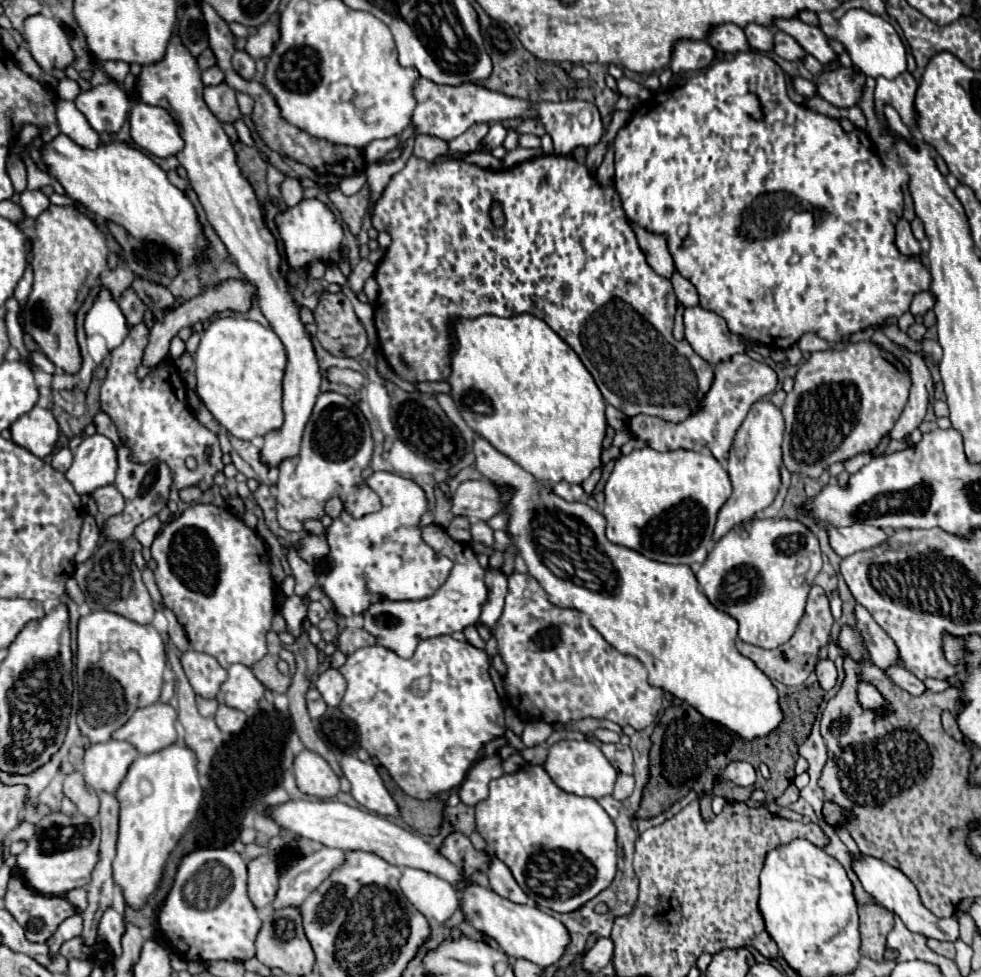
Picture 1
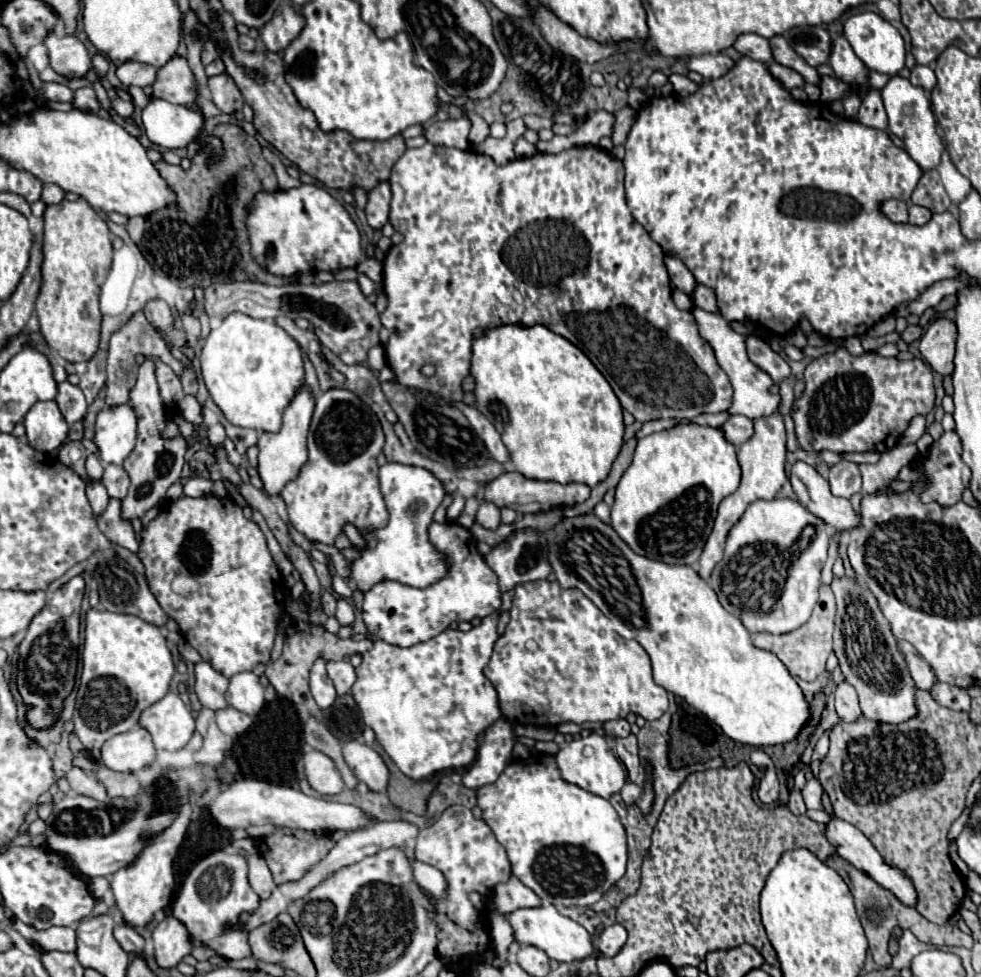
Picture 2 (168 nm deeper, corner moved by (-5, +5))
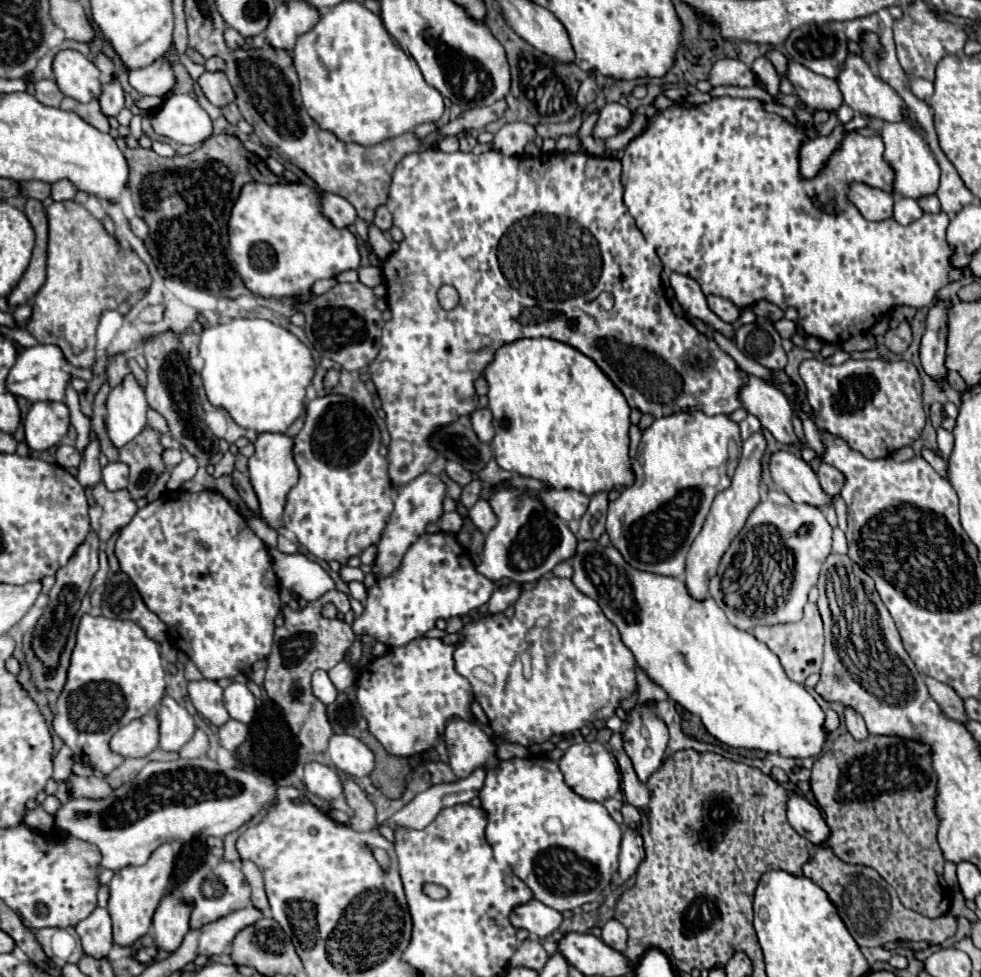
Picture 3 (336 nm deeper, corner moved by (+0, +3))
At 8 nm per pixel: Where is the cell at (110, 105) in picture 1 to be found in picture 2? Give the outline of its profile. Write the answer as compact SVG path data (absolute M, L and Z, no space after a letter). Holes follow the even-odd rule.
M43 83L43 93L47 99L59 103L69 103L73 99L73 91L61 83Z

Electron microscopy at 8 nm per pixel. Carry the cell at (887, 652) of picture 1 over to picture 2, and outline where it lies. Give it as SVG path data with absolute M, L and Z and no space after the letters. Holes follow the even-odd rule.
M899 641L899 649L901 649L901 653L905 653L905 659L909 661L909 671L913 675L913 679L917 681L917 687L923 691L931 691L931 687L937 683L937 677L935 677L933 669L929 667L929 663L907 641Z

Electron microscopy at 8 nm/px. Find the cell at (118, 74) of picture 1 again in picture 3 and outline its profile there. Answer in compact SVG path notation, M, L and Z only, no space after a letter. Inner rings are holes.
M158 59L156 63L130 71L128 83L140 93L140 95L156 95L164 97L174 87L174 73L166 59Z

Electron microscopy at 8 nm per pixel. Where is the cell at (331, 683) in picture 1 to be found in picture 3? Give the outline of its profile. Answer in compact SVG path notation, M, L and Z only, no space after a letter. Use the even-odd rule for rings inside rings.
M340 661L336 667L332 667L328 671L328 677L338 691L346 691L354 683L354 671L346 661Z

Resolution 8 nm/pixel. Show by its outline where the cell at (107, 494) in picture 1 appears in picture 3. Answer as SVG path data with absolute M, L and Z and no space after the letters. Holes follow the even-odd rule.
M120 461L108 463L102 467L102 483L108 487L108 491L120 491L128 485L128 467Z

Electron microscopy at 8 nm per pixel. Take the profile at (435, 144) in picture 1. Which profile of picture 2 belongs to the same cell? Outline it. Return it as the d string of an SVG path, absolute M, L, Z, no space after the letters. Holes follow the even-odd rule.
M457 117L457 119L447 119L447 121L435 121L425 129L427 141L435 145L445 145L445 147L455 147L455 149L469 149L471 143L467 139L471 129L469 117Z

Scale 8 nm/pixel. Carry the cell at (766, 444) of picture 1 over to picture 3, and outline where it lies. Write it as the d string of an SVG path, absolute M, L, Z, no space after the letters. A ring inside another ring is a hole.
M762 431L750 435L744 441L744 449L742 449L742 457L740 463L736 467L736 473L732 477L732 485L718 493L712 509L706 517L706 523L700 531L700 535L694 539L688 559L686 559L686 587L690 591L690 595L694 599L706 599L708 595L708 581L716 575L716 569L720 565L720 557L724 555L724 551L730 547L732 539L738 535L738 531L744 527L750 511L760 503L760 479L762 479L762 459L764 459L764 451L766 451L766 439L762 435Z

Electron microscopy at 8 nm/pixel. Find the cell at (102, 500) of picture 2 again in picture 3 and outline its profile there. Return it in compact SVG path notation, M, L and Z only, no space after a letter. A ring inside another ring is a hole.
M90 433L90 445L86 447L86 453L82 457L82 463L78 465L78 475L76 475L82 487L94 487L96 483L100 483L102 477L100 477L98 455L100 455L100 445L96 437Z

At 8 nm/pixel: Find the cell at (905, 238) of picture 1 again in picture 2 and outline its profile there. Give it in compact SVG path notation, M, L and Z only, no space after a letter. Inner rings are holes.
M889 199L881 203L881 213L893 223L907 223L907 203L899 199Z

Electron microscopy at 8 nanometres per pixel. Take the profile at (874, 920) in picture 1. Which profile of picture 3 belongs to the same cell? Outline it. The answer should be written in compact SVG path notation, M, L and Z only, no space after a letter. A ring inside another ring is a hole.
M816 847L816 851L806 861L802 871L806 877L810 877L828 893L832 903L838 907L838 913L842 921L846 923L850 935L856 939L860 947L880 947L888 941L900 941L900 939L926 941L928 945L940 945L956 933L956 925L958 925L956 917L946 913L938 919L928 919L920 913L906 909L900 903L896 891L874 869L864 867L864 865L844 863L842 859L836 859L830 847Z

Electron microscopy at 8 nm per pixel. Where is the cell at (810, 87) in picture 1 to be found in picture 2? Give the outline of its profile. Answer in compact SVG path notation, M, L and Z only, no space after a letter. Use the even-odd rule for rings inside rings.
M769 63L767 65L767 69L769 69L769 73L785 87L785 89L793 89L793 87L803 87L805 85L805 81L803 81L803 77L797 73L797 71L793 71L793 69L789 69L789 67L785 67L785 65L779 65L779 63Z

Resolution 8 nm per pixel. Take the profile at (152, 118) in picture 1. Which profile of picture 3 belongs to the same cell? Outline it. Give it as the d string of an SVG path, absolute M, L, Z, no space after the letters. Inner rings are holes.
M168 93L164 103L150 113L154 133L180 145L198 145L212 135L208 113L190 95Z

